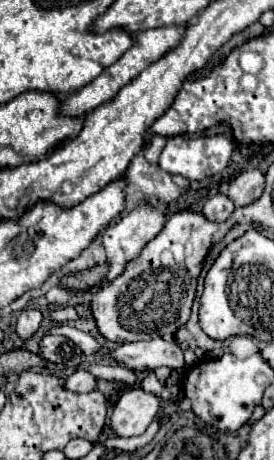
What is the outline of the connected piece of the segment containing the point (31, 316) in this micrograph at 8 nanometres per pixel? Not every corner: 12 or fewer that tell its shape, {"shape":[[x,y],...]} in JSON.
{"shape":[[37,309],[21,311],[17,335],[25,341],[41,323]]}

